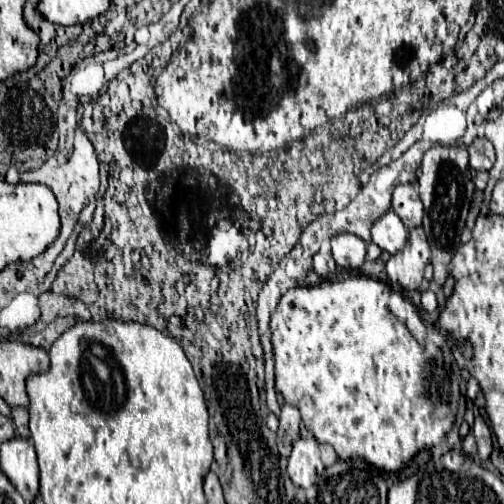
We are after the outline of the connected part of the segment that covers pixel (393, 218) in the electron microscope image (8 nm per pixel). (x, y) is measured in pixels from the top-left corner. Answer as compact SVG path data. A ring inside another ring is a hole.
M388 211L388 215L380 217L374 223L372 239L380 249L388 253L396 253L408 243L408 229L404 227L404 223L394 211Z

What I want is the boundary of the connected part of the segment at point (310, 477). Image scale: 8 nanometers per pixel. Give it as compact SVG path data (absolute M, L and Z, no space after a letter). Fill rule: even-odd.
M298 439L288 457L288 475L298 487L312 487L318 479L320 449L314 439Z

